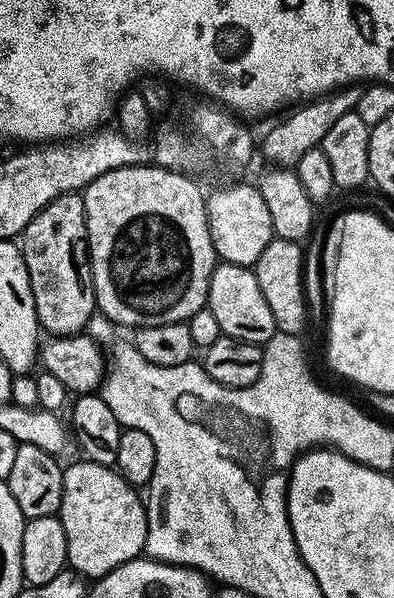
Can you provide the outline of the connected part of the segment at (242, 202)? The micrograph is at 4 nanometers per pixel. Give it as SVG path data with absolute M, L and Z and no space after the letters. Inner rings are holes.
M258 185L227 186L207 198L207 219L216 255L224 262L254 267L255 262L271 243L269 207L261 196Z

